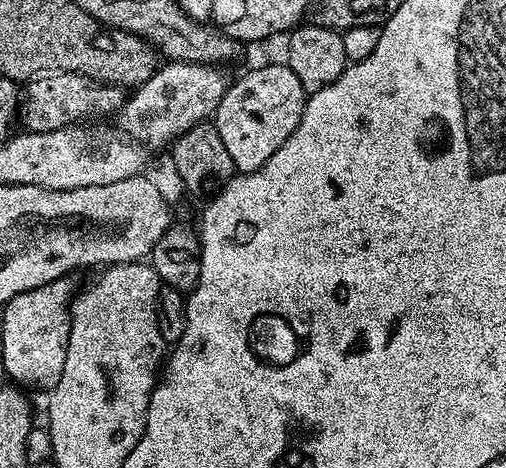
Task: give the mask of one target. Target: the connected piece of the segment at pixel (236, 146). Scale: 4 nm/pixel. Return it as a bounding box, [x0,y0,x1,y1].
[212,61,308,172]

